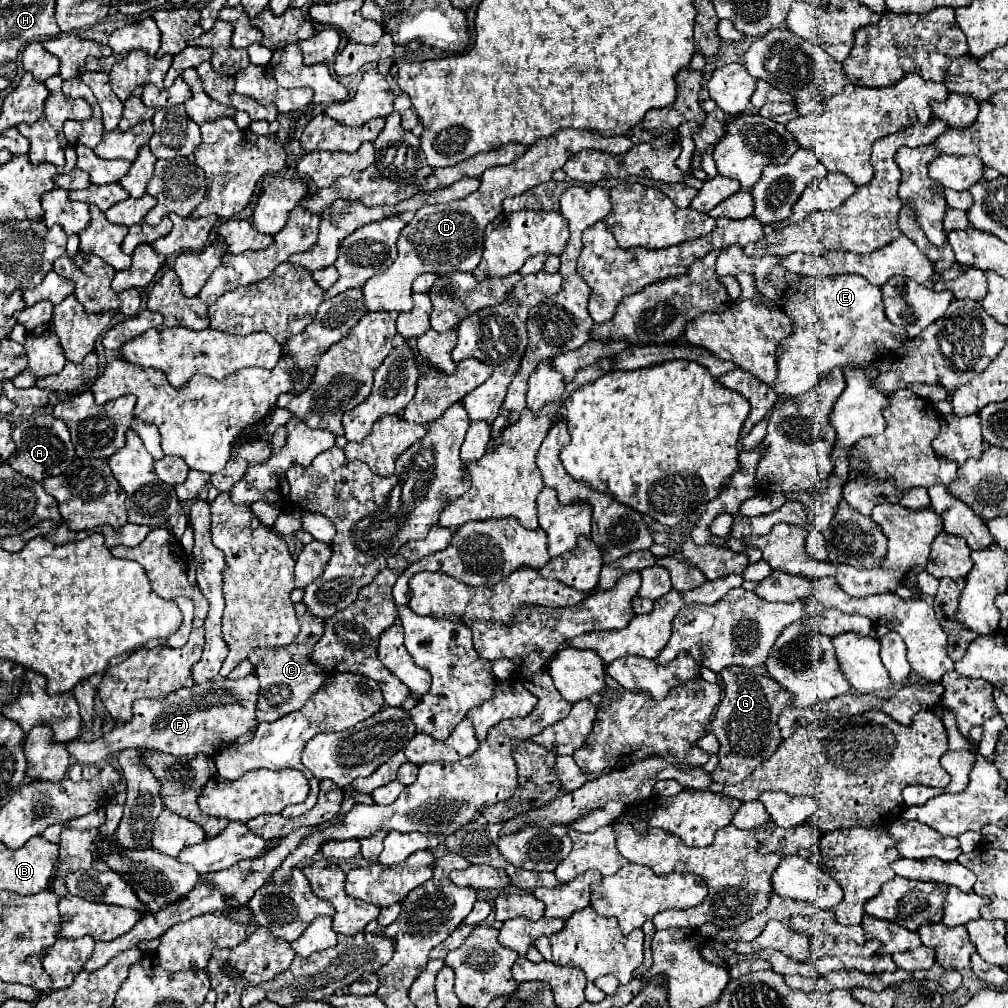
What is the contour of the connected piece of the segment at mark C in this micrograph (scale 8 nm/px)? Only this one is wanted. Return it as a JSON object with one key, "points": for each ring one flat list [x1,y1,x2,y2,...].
{"points":[[301,603,295,605,295,611,297,611,300,631,299,635,295,637,295,641,287,649,275,649,275,651,263,649,263,651,253,651,249,655,249,661,255,665,255,673,261,681,261,695,259,695,259,703,257,703,257,721,275,721,287,713,301,709,309,701,309,697,327,679,323,667,319,667,311,659,311,651,313,651,315,643,319,641,319,635,323,635,325,621,319,619,317,615,311,615,311,611,307,611,307,607,303,607]]}

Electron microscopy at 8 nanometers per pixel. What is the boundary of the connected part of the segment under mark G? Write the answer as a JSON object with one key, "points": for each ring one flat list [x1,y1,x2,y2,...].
{"points":[[725,667,721,673,723,681,723,699,713,715,711,721,711,731,719,739,719,765,711,773,713,781,725,783,725,785,735,785,743,783,759,763,769,759,775,749,781,743,779,727,777,727,777,717,779,713,789,707,791,695,779,687,771,677,753,673,747,667]]}

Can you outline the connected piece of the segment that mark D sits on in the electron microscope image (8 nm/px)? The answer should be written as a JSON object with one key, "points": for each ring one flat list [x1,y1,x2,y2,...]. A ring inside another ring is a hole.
{"points":[[563,129,557,135,543,137,527,147,527,151,509,163,507,167,491,167,481,175,481,187,459,201,451,201,445,205,425,205,421,207,413,219,405,225,397,239,399,255,393,265,383,273,371,277,363,285,365,301,369,311,411,311,411,285,423,273,451,273,451,271,473,271,483,255,483,235,485,227,503,211,501,203,507,197,521,195,523,191,545,183,551,179,553,171,561,169,569,157,573,157,581,149,599,149,609,153,627,153,633,147,631,137,601,137,591,131]]}

